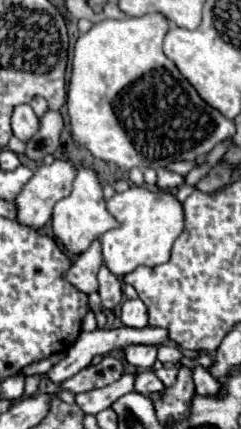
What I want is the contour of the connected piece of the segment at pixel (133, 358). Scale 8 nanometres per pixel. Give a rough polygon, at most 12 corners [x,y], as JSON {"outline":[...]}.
{"outline":[[132,344],[126,360],[148,370],[156,362],[158,346]]}

